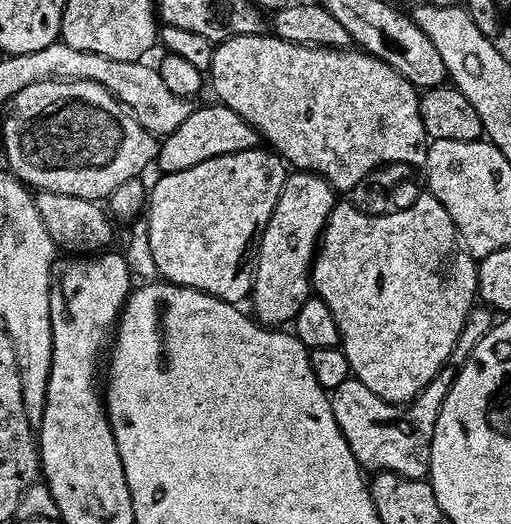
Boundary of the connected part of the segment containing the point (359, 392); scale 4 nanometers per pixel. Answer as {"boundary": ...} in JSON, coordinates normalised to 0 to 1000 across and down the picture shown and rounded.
{"boundary":[[[883,706],[861,708],[849,719],[849,727],[841,727],[841,735],[826,742],[826,750],[814,754],[802,773],[755,767],[748,758],[724,750],[724,742],[716,742],[716,735],[708,735],[695,719],[669,727],[669,735],[654,740],[646,754],[654,803],[661,803],[661,819],[685,849],[685,865],[693,865],[693,872],[714,901],[761,899],[796,914],[830,914],[843,901],[841,865],[845,863],[849,811],[857,803],[865,765],[873,765],[873,750],[881,750],[886,721]]]}

